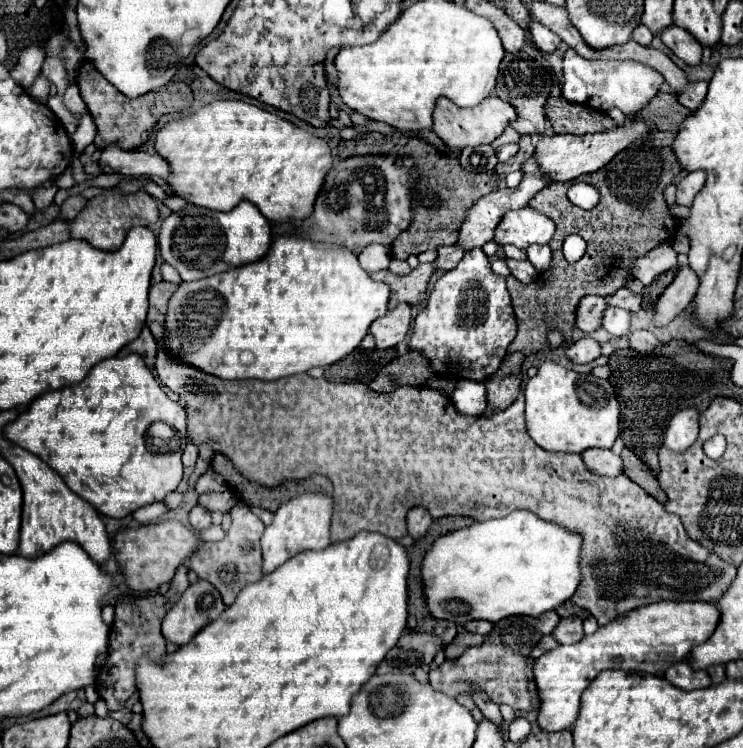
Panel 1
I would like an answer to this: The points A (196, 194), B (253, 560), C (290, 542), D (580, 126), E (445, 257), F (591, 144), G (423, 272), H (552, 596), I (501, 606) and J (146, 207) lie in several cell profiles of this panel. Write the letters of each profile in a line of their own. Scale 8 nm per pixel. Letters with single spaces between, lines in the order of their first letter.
A
B
C
D
E
F
G
H I
J

